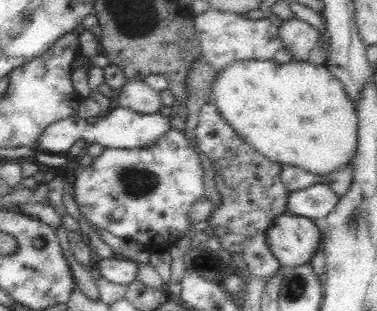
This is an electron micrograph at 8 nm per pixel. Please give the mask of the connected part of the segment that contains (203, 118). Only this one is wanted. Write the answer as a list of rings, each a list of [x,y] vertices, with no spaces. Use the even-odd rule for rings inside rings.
[[[213,100],[202,106],[199,111],[198,125],[194,132],[194,142],[200,149],[200,154],[204,154],[210,160],[215,170],[214,185],[220,198],[220,204],[212,211],[207,224],[213,229],[213,234],[220,241],[221,248],[225,248],[232,254],[242,256],[248,237],[264,231],[272,224],[272,220],[276,216],[286,213],[286,200],[289,190],[280,178],[280,163],[266,158],[240,137],[232,129],[232,126],[229,126],[226,120],[222,118]]]

